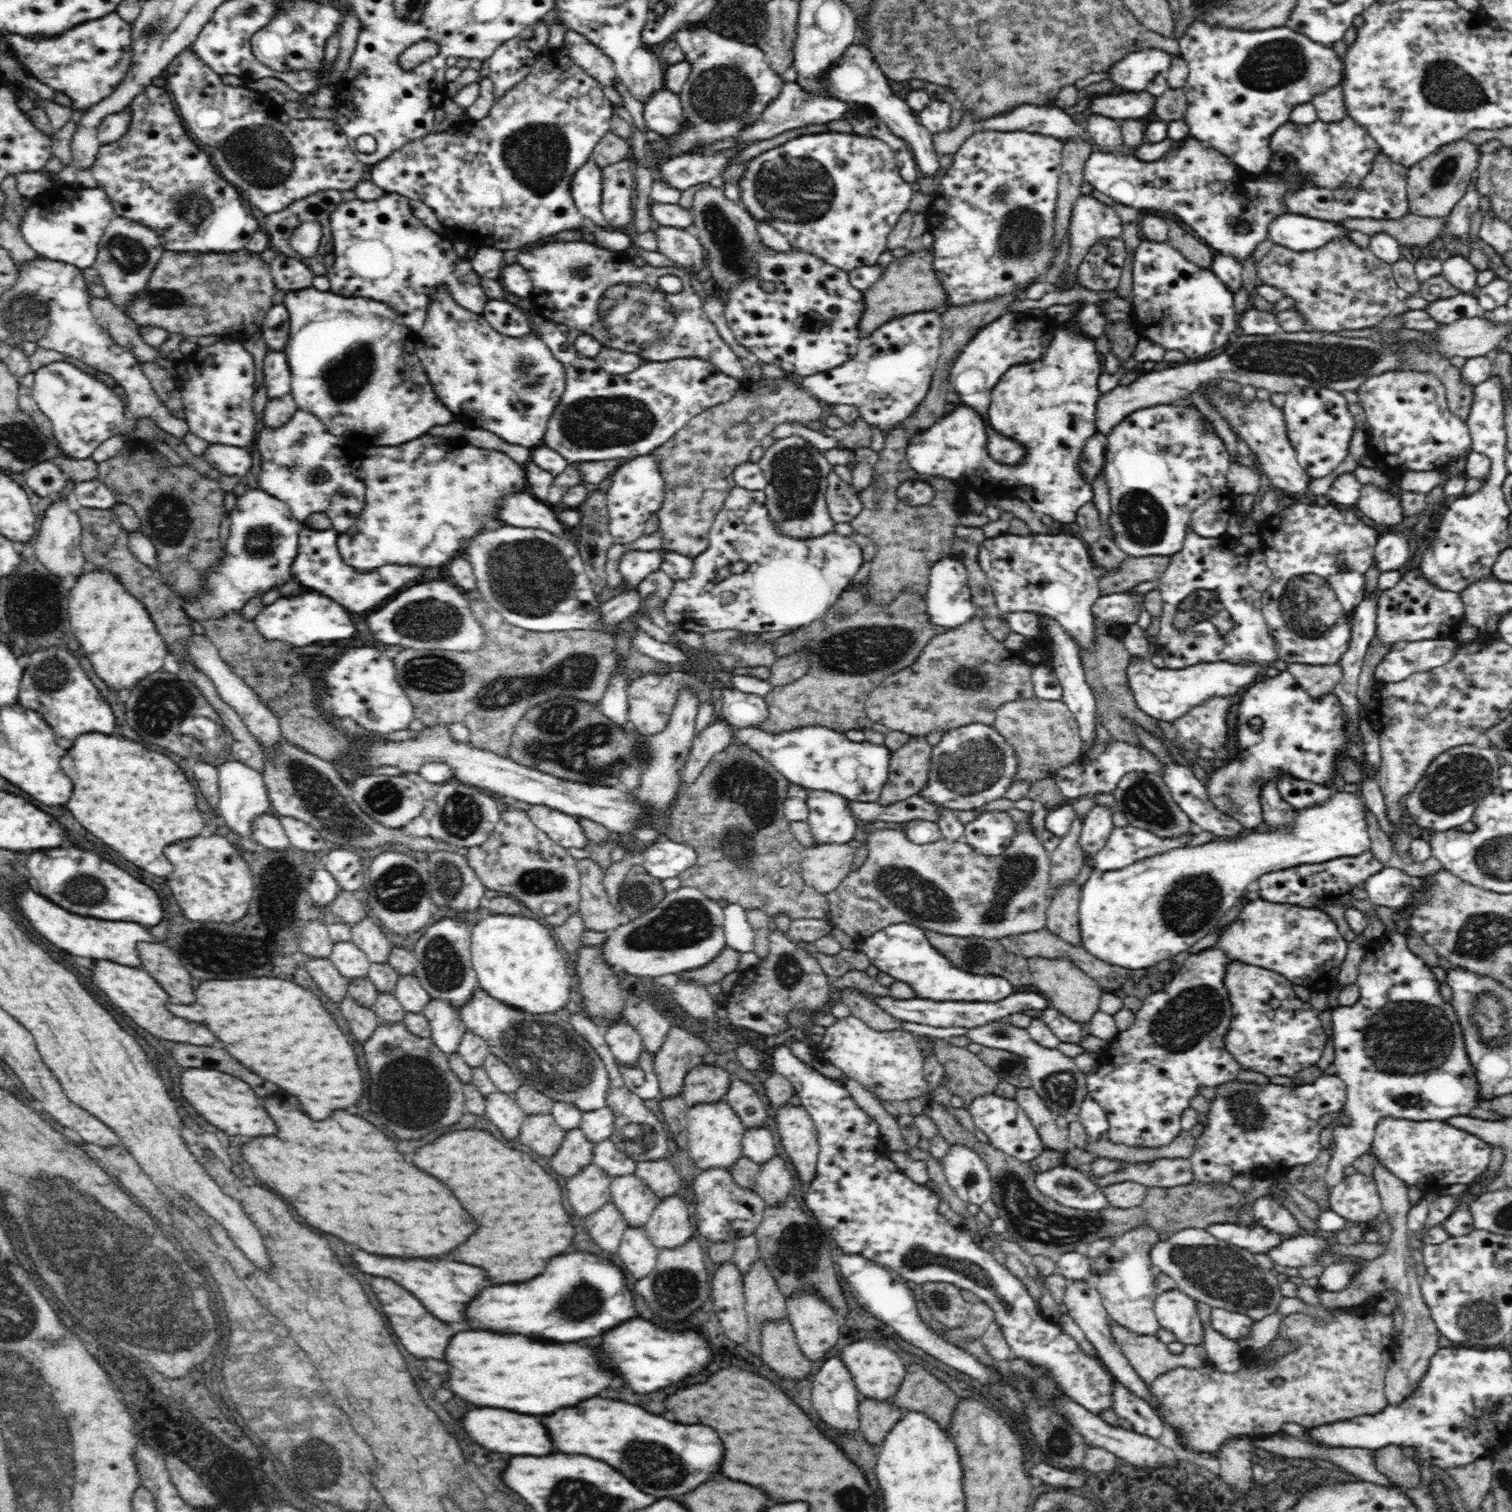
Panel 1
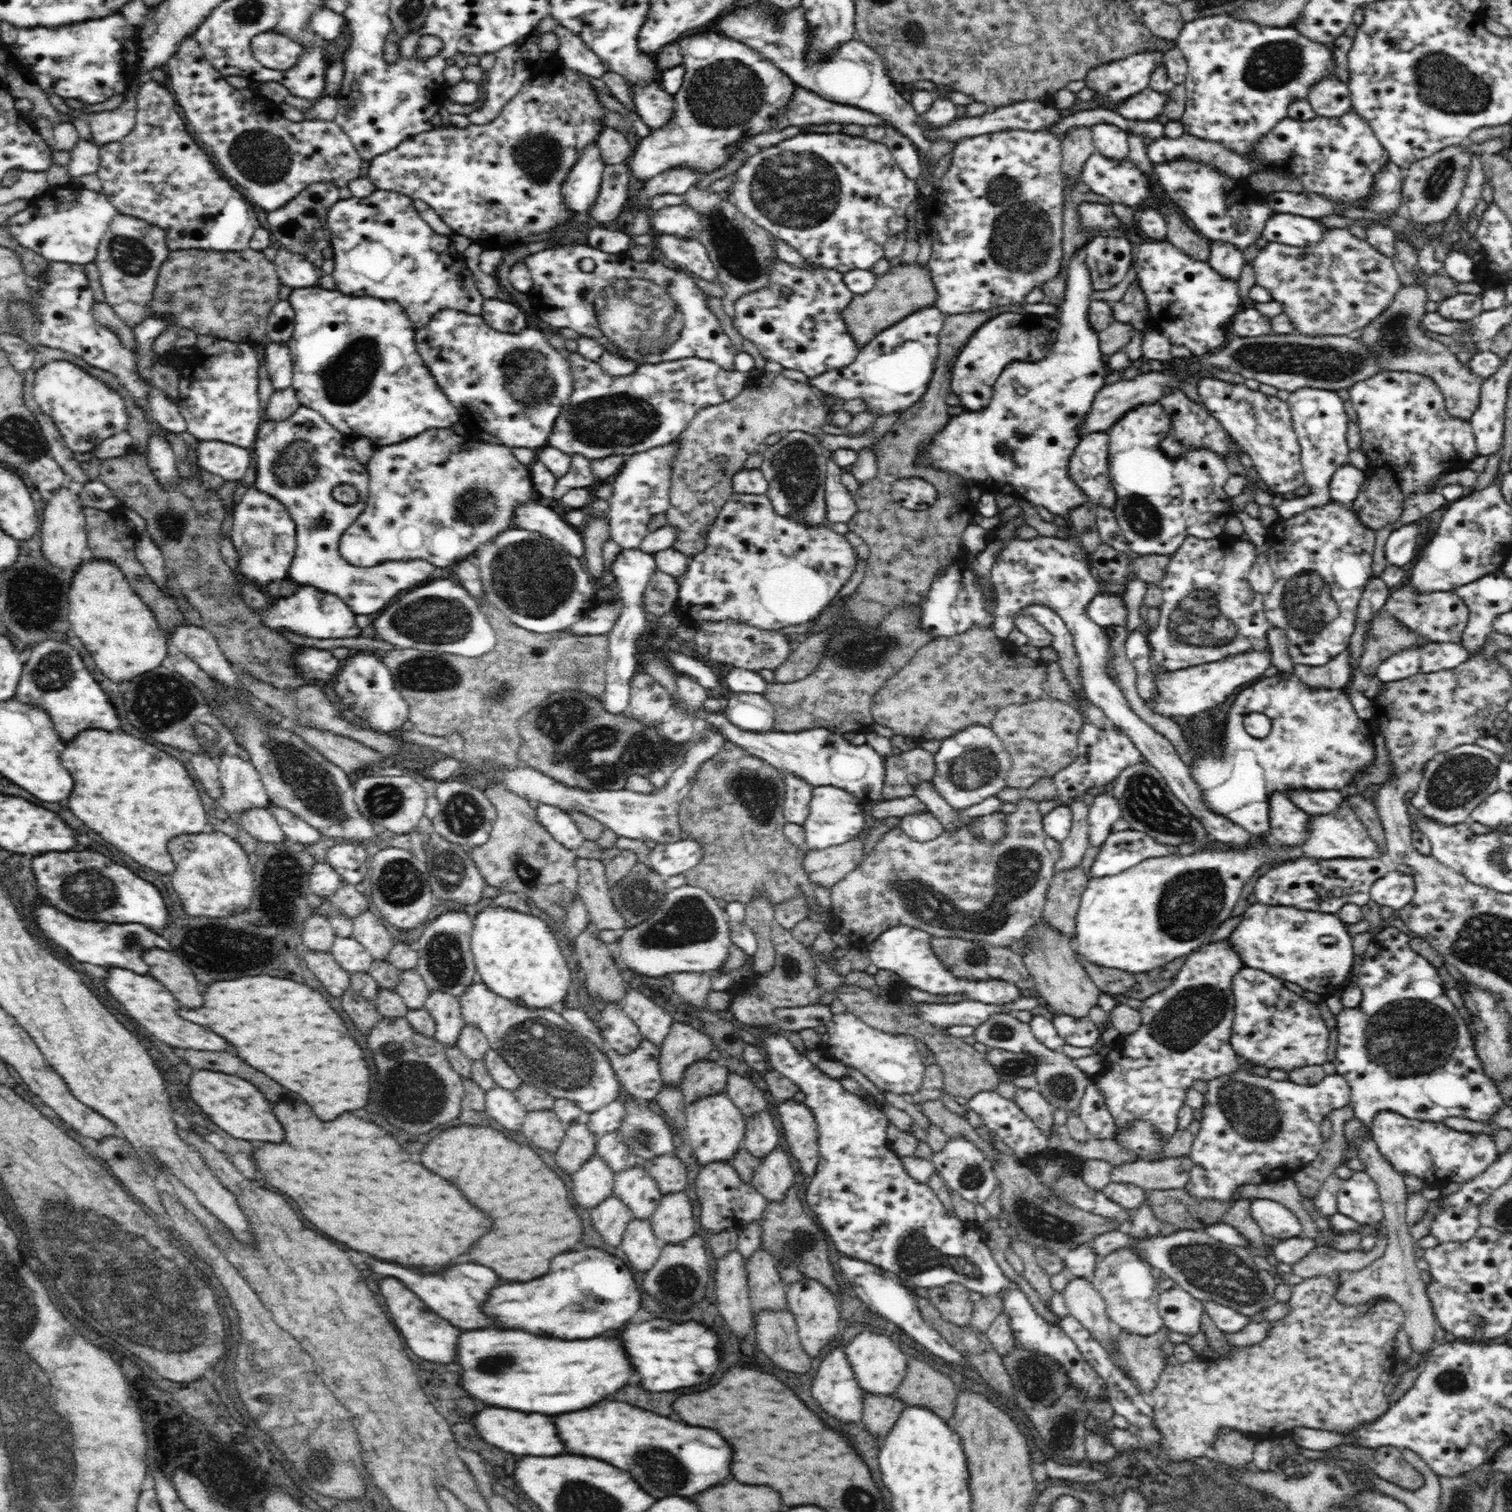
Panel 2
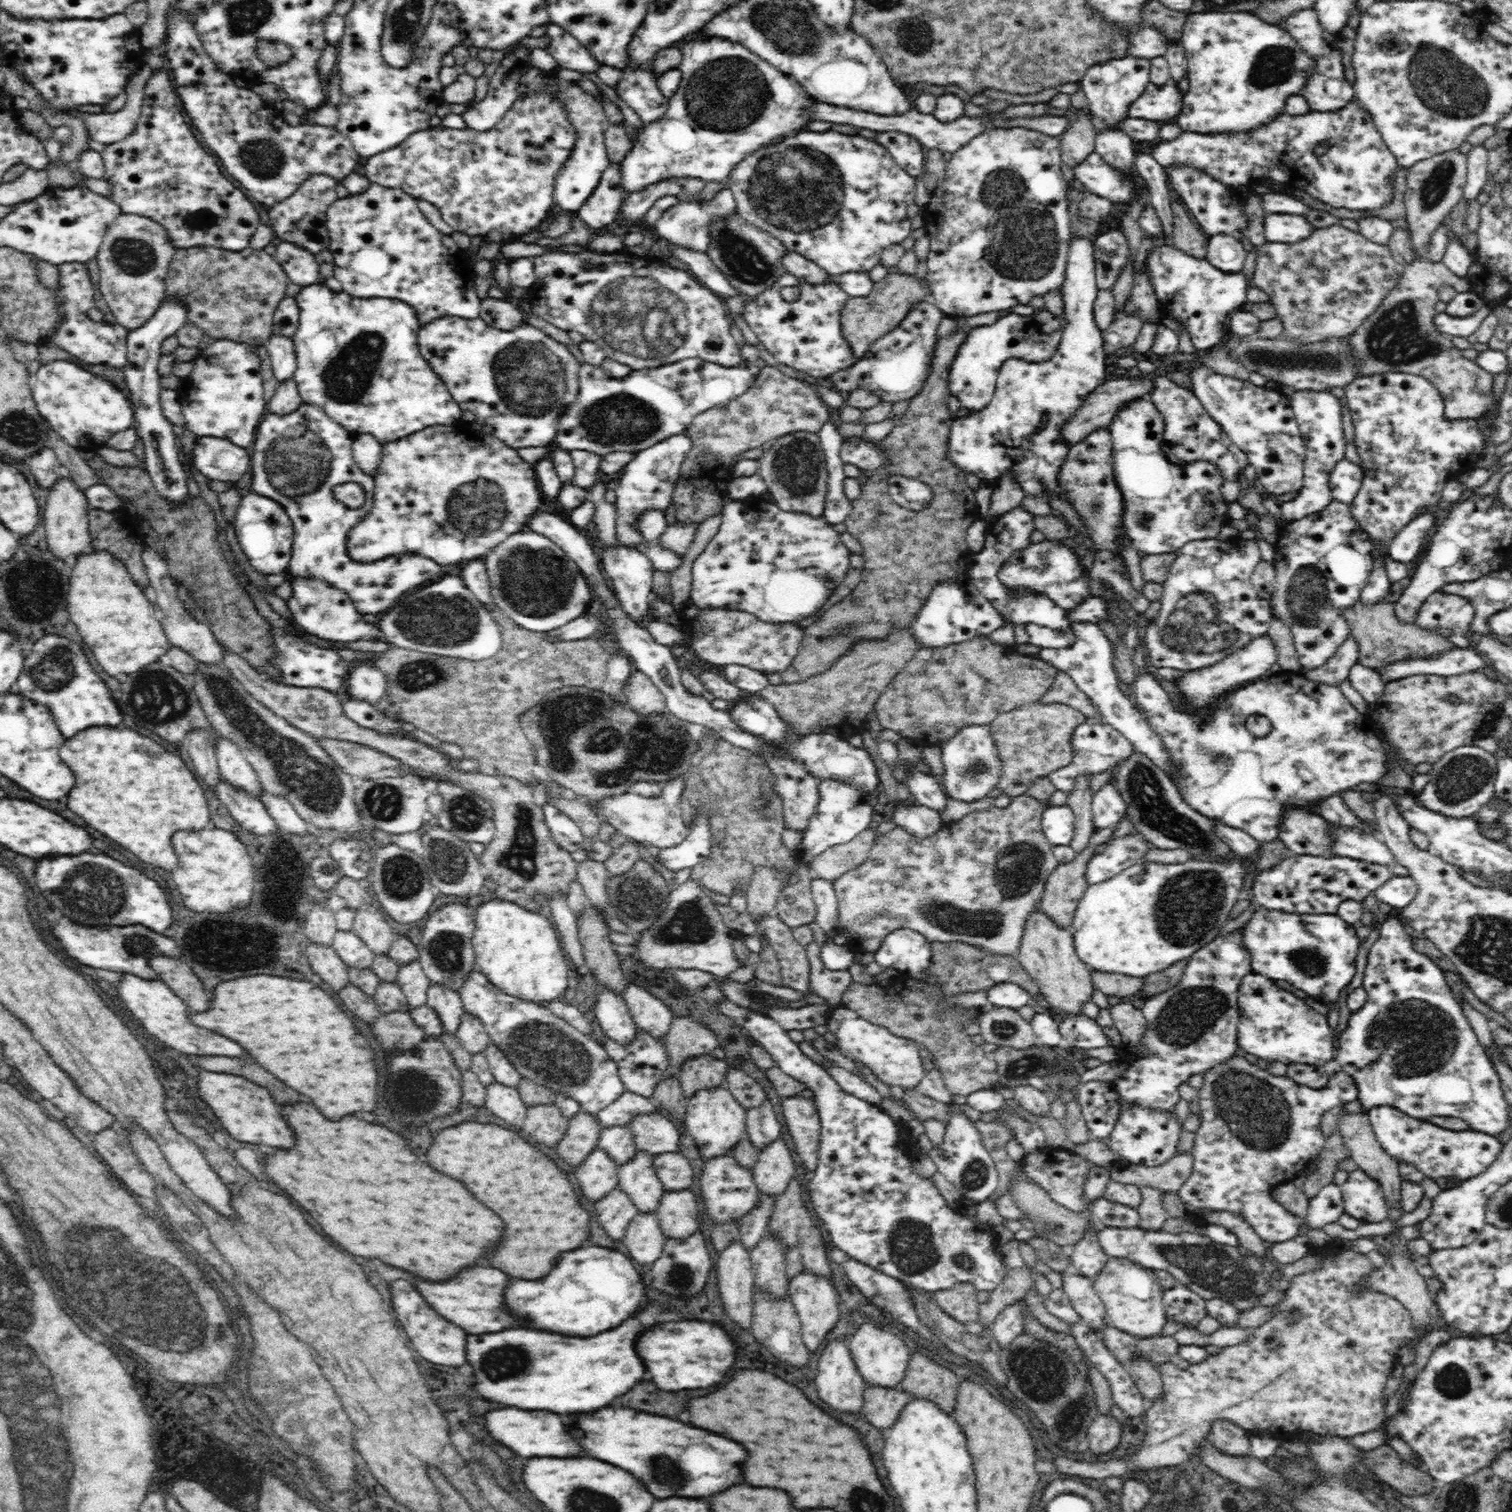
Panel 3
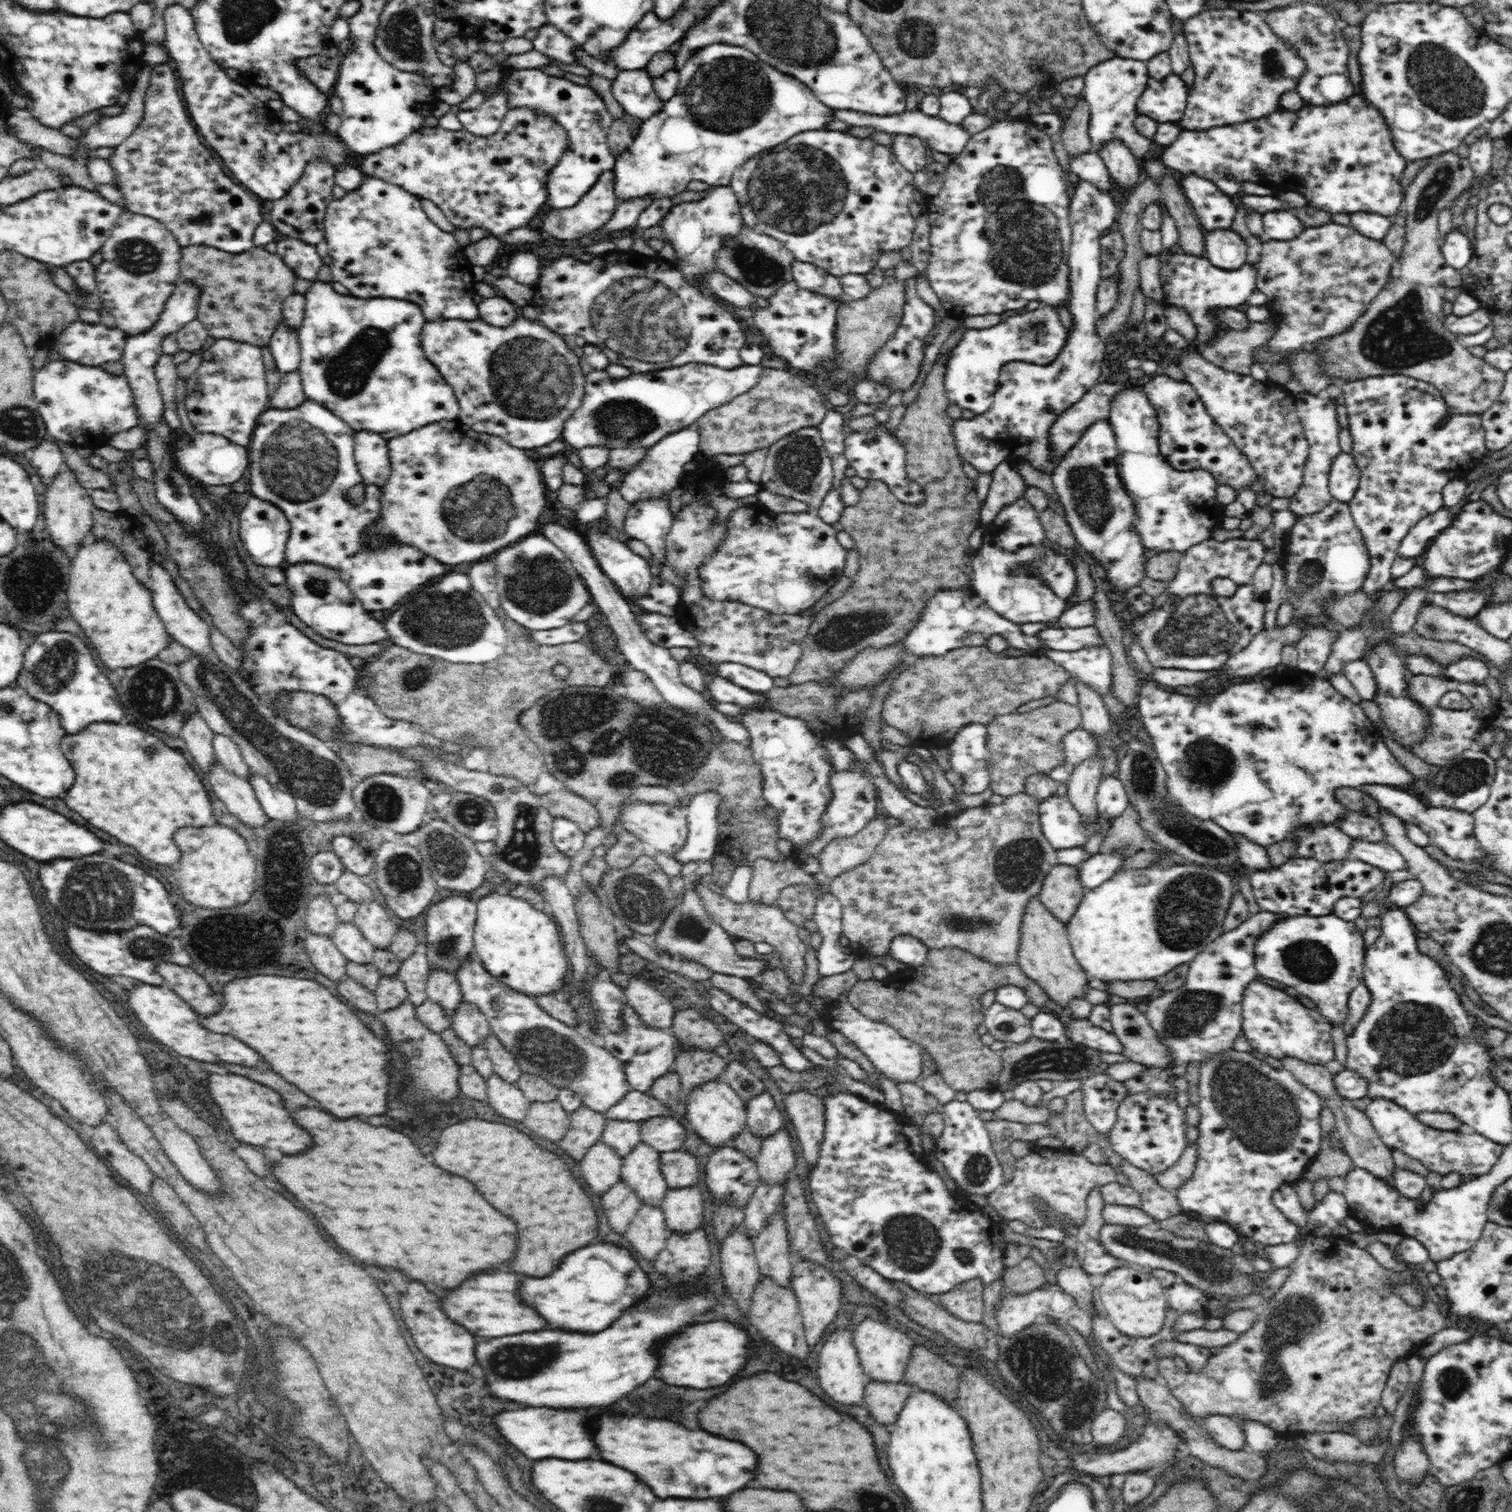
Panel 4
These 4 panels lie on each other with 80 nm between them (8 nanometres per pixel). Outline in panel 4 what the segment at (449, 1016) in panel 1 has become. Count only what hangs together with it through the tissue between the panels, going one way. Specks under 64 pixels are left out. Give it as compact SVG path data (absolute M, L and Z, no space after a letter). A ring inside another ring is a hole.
M439 968L430 971L426 995L428 999L442 1007L442 1011L450 1016L450 1019L463 1002L457 976Z

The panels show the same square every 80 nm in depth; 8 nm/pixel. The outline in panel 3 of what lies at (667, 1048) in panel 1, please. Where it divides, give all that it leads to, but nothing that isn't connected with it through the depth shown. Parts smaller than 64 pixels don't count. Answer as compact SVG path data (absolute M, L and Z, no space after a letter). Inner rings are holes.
M676 1014L666 1036L670 1060L667 1075L676 1075L683 1060L698 1055L710 1055L720 1047L718 1036L706 1024L694 1020L691 1016Z

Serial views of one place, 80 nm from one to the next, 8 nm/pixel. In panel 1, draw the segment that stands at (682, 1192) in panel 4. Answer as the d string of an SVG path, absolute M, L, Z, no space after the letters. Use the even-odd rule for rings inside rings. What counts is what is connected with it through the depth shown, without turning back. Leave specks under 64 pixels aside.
M664 1197L654 1208L643 1226L650 1242L659 1250L676 1248L694 1236L695 1226L690 1222L688 1208L679 1197Z

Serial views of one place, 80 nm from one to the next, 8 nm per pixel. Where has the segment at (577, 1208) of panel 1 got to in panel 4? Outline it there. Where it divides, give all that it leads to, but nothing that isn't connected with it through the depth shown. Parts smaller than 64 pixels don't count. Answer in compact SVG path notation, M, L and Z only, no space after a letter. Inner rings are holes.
M600 1140L588 1149L578 1164L586 1186L594 1194L604 1194L621 1180L623 1158L608 1144Z

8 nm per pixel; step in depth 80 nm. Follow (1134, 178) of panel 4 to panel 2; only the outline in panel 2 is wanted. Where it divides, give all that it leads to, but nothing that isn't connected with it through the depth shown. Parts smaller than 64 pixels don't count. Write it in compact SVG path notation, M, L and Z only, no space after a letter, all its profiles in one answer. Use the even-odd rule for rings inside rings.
M1101 122L1091 127L1091 130L1097 152L1116 162L1129 158L1129 139L1119 126Z

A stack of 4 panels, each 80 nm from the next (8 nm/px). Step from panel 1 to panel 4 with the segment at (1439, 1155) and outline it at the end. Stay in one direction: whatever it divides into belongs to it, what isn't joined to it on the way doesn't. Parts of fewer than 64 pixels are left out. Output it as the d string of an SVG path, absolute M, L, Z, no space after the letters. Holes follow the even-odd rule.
M1372 1098L1365 1110L1374 1129L1381 1135L1382 1142L1392 1151L1400 1150L1410 1158L1424 1164L1429 1172L1446 1175L1448 1172L1459 1172L1466 1179L1489 1172L1497 1164L1503 1146L1494 1144L1480 1133L1467 1131L1436 1130L1419 1122L1399 1104L1384 1098Z

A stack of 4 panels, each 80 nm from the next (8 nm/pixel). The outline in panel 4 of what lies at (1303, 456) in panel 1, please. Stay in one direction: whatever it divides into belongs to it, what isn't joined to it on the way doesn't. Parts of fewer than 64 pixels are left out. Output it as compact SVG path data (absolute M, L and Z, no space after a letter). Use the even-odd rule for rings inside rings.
M1302 391L1294 397L1297 415L1309 444L1309 455L1304 467L1302 486L1298 489L1297 494L1289 498L1288 511L1301 518L1322 511L1333 499L1329 491L1329 472L1334 458L1341 452L1338 443L1338 434L1340 434L1341 427L1336 415L1337 404L1324 393L1313 395Z

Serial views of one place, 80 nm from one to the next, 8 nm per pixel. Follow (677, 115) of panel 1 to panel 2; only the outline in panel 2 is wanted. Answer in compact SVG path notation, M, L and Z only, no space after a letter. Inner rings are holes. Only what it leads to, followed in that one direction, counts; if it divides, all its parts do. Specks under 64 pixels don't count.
M655 81L650 85L630 87L637 114L650 129L662 128L670 123L674 114L675 96L668 94Z

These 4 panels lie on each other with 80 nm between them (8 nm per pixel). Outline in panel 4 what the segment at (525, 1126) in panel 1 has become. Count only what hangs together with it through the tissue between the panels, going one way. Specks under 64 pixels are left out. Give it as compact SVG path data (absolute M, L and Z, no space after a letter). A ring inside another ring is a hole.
M557 1100L552 1102L532 1102L524 1124L540 1138L556 1142L565 1134L570 1125L570 1114Z

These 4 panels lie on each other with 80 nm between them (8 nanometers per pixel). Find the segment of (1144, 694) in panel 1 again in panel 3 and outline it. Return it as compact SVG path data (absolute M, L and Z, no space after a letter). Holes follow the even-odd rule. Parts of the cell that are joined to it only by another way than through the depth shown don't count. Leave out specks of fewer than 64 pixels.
M1268 635L1254 638L1242 649L1234 651L1223 658L1216 665L1206 669L1184 671L1183 675L1173 682L1173 687L1180 690L1178 694L1183 696L1182 702L1188 702L1189 706L1206 706L1214 699L1220 698L1226 691L1232 690L1234 686L1246 685L1247 683L1265 677L1267 670L1277 662L1277 644Z

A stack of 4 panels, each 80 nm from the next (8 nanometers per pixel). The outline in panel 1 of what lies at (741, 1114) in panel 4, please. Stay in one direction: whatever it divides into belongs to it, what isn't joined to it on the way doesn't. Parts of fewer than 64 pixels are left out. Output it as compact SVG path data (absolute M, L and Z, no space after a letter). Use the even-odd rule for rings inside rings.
M724 1099L715 1102L696 1103L687 1110L688 1143L686 1148L690 1160L697 1170L703 1171L708 1167L728 1167L730 1169L738 1158L742 1158L742 1139L745 1133L745 1124L738 1117L737 1112Z

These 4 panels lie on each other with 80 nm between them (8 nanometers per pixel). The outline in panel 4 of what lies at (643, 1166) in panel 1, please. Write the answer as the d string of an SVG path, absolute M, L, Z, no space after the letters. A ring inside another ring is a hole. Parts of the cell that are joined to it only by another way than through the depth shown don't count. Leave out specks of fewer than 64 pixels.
M684 1149L661 1153L661 1171L670 1189L695 1185L700 1176L696 1157Z

